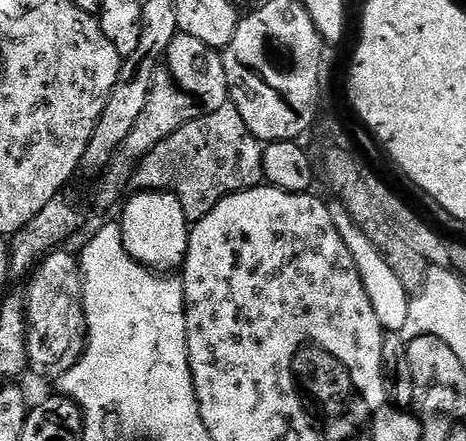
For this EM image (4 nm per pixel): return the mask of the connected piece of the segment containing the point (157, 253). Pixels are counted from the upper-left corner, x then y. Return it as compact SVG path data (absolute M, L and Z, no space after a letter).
M133 191L123 201L119 212L118 223L122 242L130 258L157 274L172 274L175 273L175 268L176 271L183 269L188 253L190 222L182 210L182 202L178 202L173 192Z

